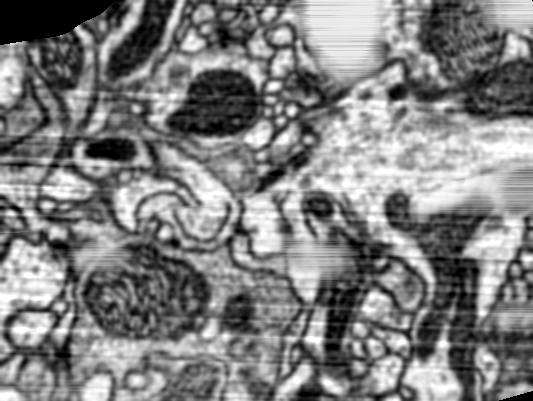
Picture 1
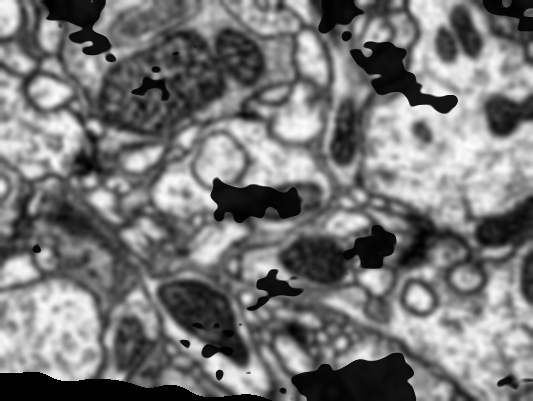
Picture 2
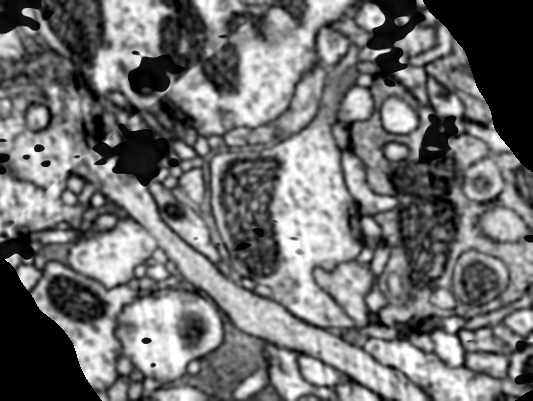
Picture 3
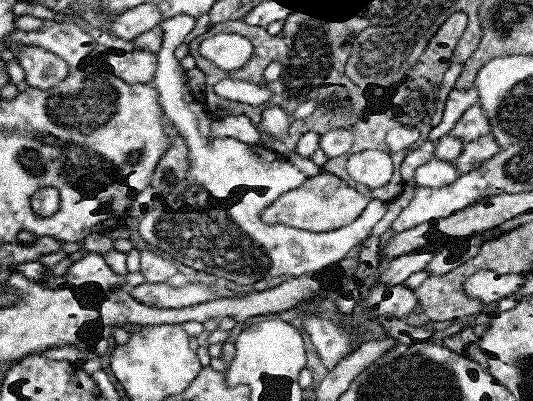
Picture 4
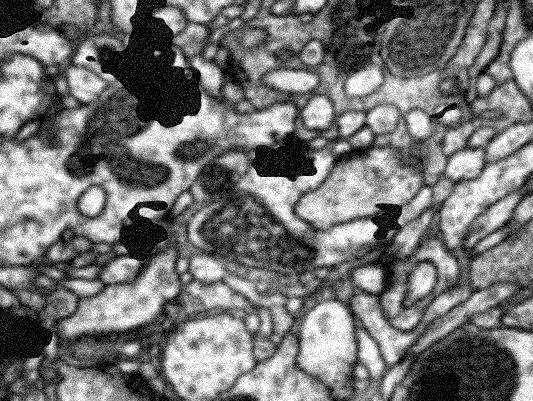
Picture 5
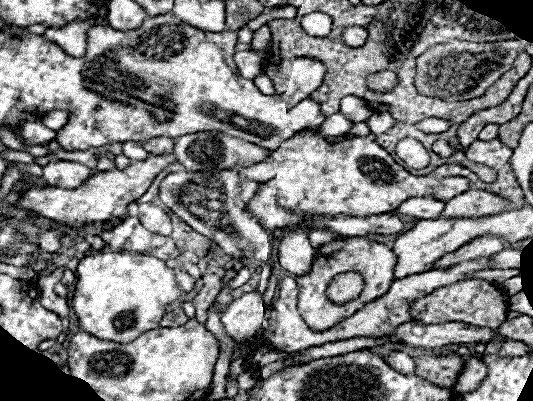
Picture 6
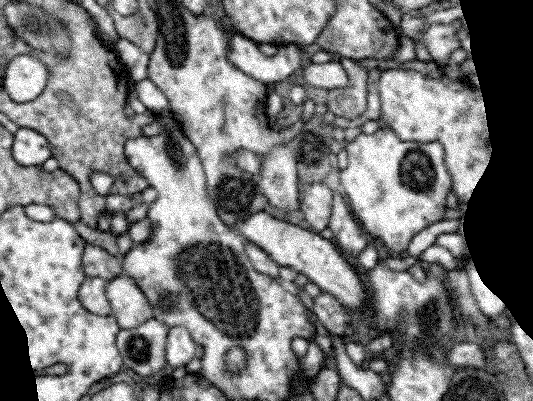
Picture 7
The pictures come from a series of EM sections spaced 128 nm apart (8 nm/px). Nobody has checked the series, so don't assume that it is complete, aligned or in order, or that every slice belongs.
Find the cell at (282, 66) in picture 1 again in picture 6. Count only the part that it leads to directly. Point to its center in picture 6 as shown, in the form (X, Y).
(63, 174)

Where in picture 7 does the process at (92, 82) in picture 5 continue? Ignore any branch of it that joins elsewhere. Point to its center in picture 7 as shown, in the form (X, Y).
(180, 346)

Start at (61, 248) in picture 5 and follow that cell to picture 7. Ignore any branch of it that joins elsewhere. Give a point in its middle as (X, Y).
(311, 364)

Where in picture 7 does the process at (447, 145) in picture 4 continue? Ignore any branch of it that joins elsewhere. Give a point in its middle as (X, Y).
(223, 108)

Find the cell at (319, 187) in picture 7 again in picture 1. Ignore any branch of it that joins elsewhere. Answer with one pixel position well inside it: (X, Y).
(258, 135)

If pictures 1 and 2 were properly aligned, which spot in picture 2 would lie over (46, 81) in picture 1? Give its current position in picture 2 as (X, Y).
(108, 303)

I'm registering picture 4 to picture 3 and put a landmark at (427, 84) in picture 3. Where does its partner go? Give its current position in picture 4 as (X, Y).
(226, 18)

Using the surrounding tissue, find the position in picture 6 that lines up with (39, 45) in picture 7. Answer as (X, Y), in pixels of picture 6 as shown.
(457, 59)

